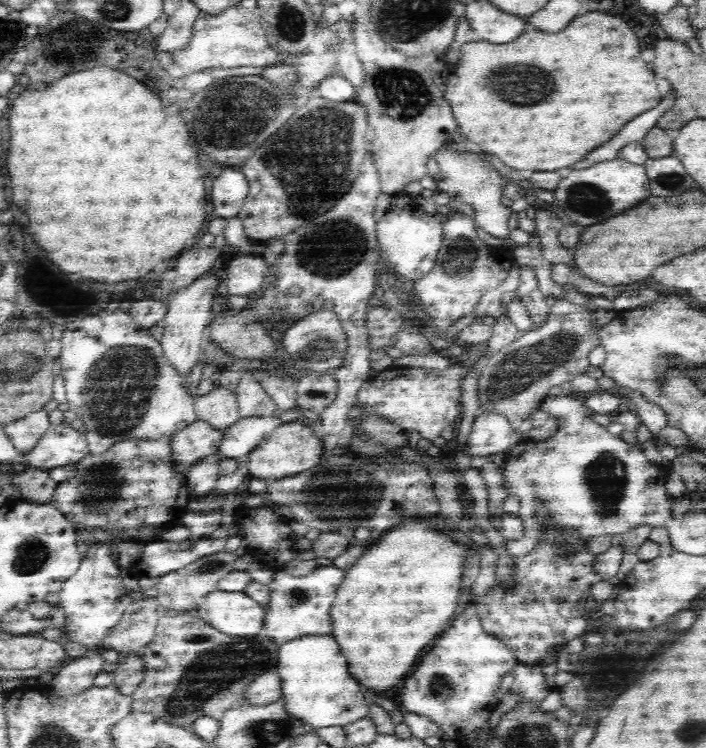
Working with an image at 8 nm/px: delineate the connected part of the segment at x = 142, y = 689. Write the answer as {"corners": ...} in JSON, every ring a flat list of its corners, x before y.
{"corners":[[161,612,155,634,150,644,142,650,144,654,140,654,145,662,146,675,132,695,129,712,152,714,156,719,187,730,201,716,215,718,218,723,221,723,223,714,227,710,237,709,246,702,245,694,256,677,266,671,276,670,279,646,280,644,265,634,232,638,229,634,224,634,207,625,194,613,167,614]]}

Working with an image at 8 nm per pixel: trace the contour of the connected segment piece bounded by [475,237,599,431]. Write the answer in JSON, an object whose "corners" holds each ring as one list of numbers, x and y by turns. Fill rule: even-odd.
{"corners":[[539,237,532,239,526,246,515,247,510,252,515,265,534,267,542,293,556,297,546,323,520,334,508,346,488,355,475,383,478,391,479,415,482,413,502,415,508,421,508,425,518,431,522,422,530,418,532,412,540,409,544,400,558,391,564,382,571,382,576,376,584,374,589,365,588,352,599,342,595,332,597,324,590,326,590,321,594,321,593,312,589,312,587,308,576,310,574,304,568,304,568,301,560,299,565,288,552,281,553,265,543,258]]}

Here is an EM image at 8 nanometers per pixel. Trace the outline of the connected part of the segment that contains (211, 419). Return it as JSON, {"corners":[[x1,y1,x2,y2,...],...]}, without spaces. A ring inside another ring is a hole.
{"corners":[[217,385,204,396,193,397,197,418,209,422,216,430,225,431,238,422,238,407,235,391]]}

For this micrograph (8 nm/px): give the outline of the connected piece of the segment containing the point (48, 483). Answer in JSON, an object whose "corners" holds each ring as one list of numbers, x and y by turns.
{"corners":[[27,467,19,473,16,486,20,491,20,498,26,503,45,505,51,502,57,482,48,478,46,469]]}

